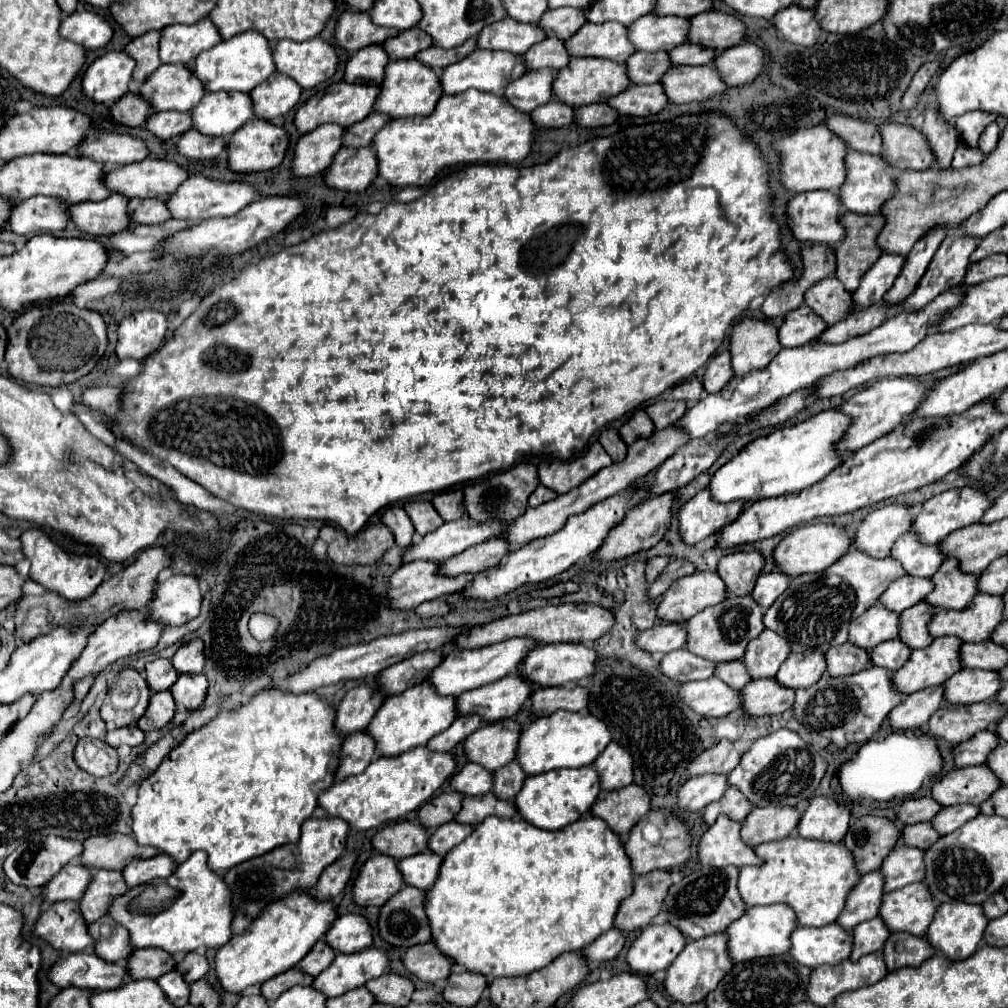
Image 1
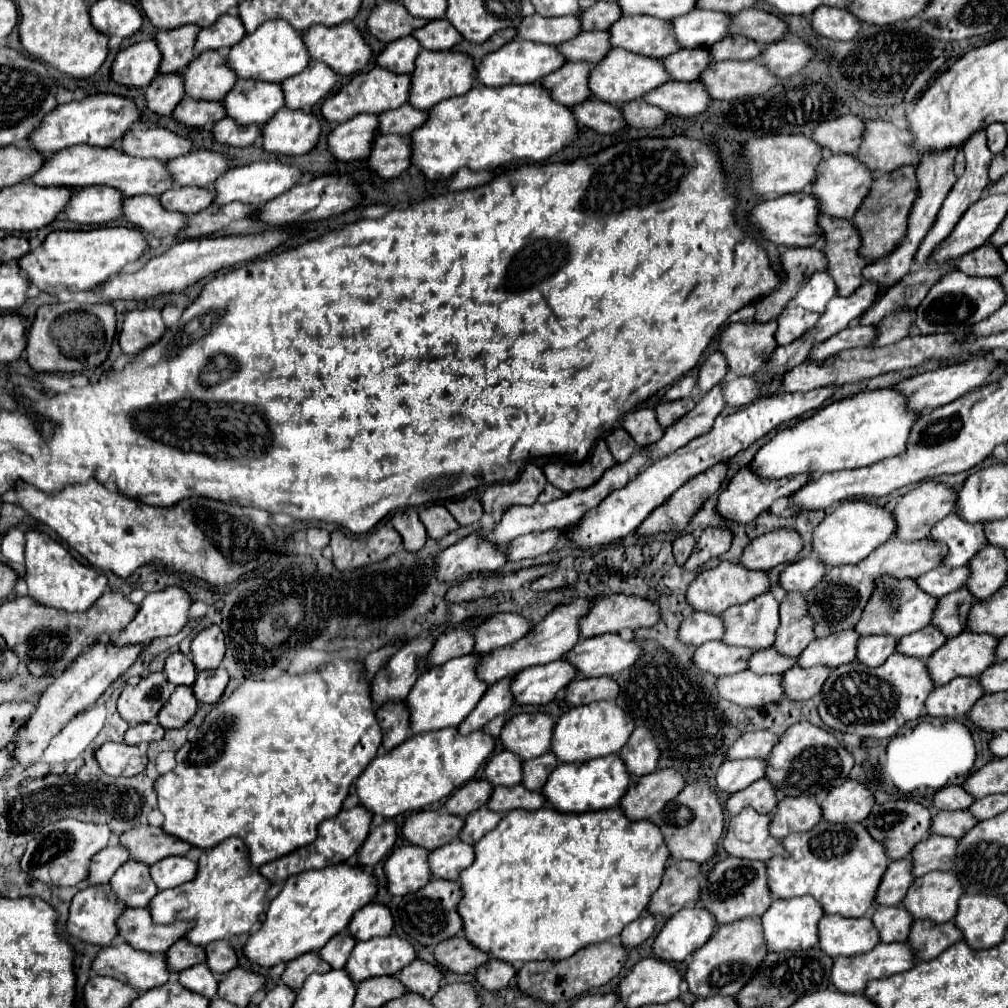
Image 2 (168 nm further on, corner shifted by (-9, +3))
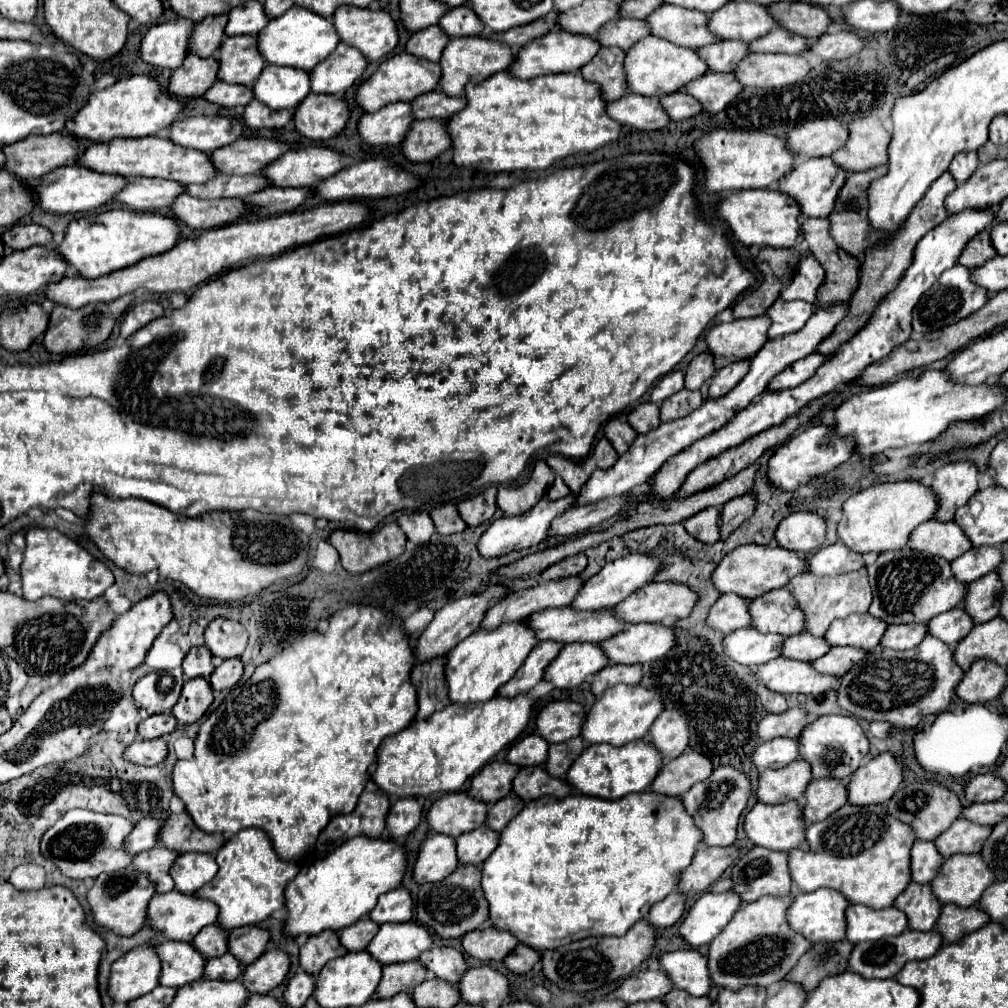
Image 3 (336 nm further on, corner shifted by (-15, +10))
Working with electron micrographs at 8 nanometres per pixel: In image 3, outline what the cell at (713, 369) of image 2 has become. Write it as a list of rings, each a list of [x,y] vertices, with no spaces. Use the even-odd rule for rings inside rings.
[[[702,352],[698,354],[692,362],[690,362],[690,368],[686,372],[686,388],[688,390],[698,390],[708,378],[712,378],[716,372],[714,368],[714,360],[708,352]]]

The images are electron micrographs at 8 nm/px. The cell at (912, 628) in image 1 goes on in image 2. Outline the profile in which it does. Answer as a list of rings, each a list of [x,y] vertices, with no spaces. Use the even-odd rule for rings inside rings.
[[[966,587],[958,589],[958,591],[950,593],[950,595],[944,595],[940,599],[940,603],[938,603],[938,611],[934,613],[932,625],[942,629],[942,633],[948,639],[960,635],[966,629],[970,605],[974,605],[974,603],[976,603],[976,599]]]

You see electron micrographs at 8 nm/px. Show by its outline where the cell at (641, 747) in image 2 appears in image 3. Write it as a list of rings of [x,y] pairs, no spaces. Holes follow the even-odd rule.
[[[664,710],[652,724],[648,738],[650,744],[658,748],[662,758],[676,758],[688,746],[688,720],[676,710]]]

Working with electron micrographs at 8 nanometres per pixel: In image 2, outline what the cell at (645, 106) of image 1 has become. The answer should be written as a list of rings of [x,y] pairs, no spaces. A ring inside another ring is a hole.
[[[670,81],[664,83],[660,89],[654,89],[648,95],[644,95],[644,99],[646,103],[664,109],[670,115],[682,115],[682,117],[694,117],[706,113],[712,101],[706,87],[698,81],[692,83]]]

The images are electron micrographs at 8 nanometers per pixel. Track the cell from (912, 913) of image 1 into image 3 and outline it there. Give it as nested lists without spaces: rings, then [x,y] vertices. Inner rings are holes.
[[[978,854],[948,858],[936,880],[932,880],[932,894],[940,904],[956,904],[970,908],[982,896],[982,892],[994,882],[994,874],[988,870]]]

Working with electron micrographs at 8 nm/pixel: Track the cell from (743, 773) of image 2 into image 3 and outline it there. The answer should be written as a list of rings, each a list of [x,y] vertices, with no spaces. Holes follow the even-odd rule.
[[[774,738],[774,740],[762,742],[760,746],[754,748],[750,760],[758,770],[784,768],[786,764],[798,760],[798,740]]]

